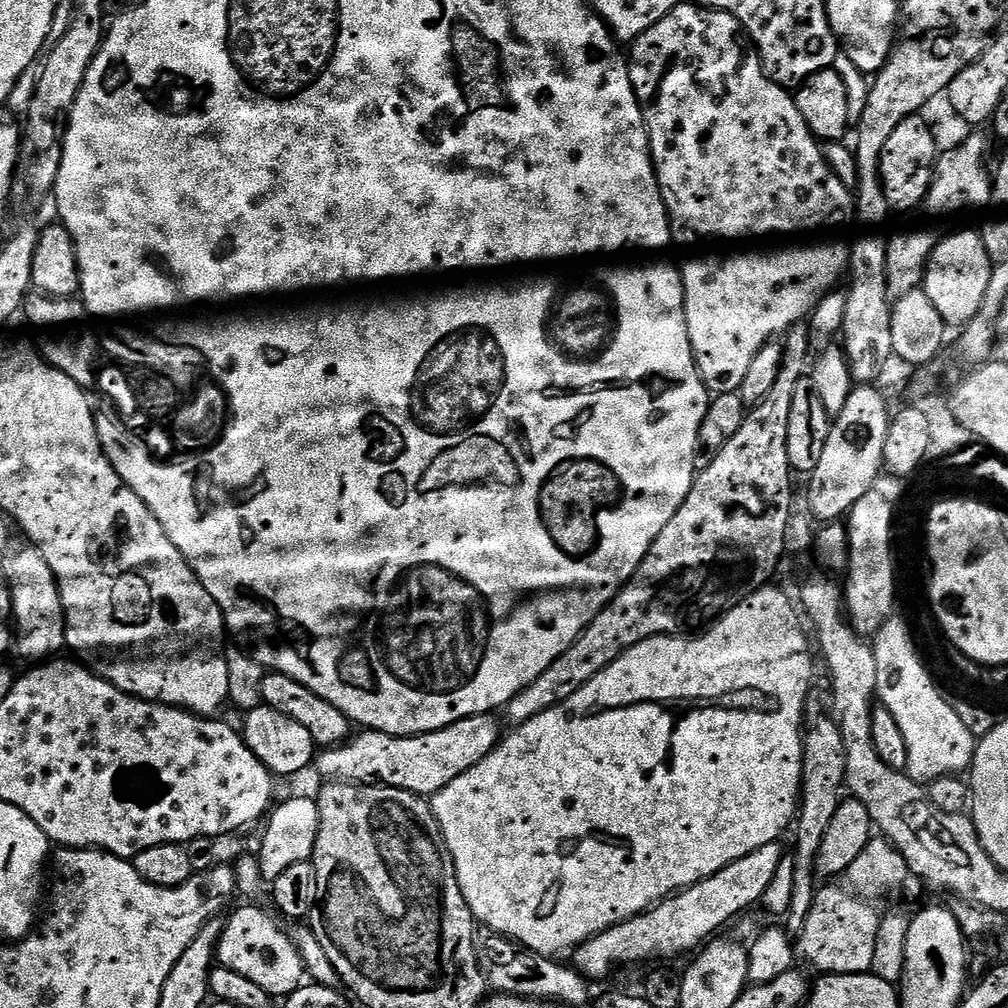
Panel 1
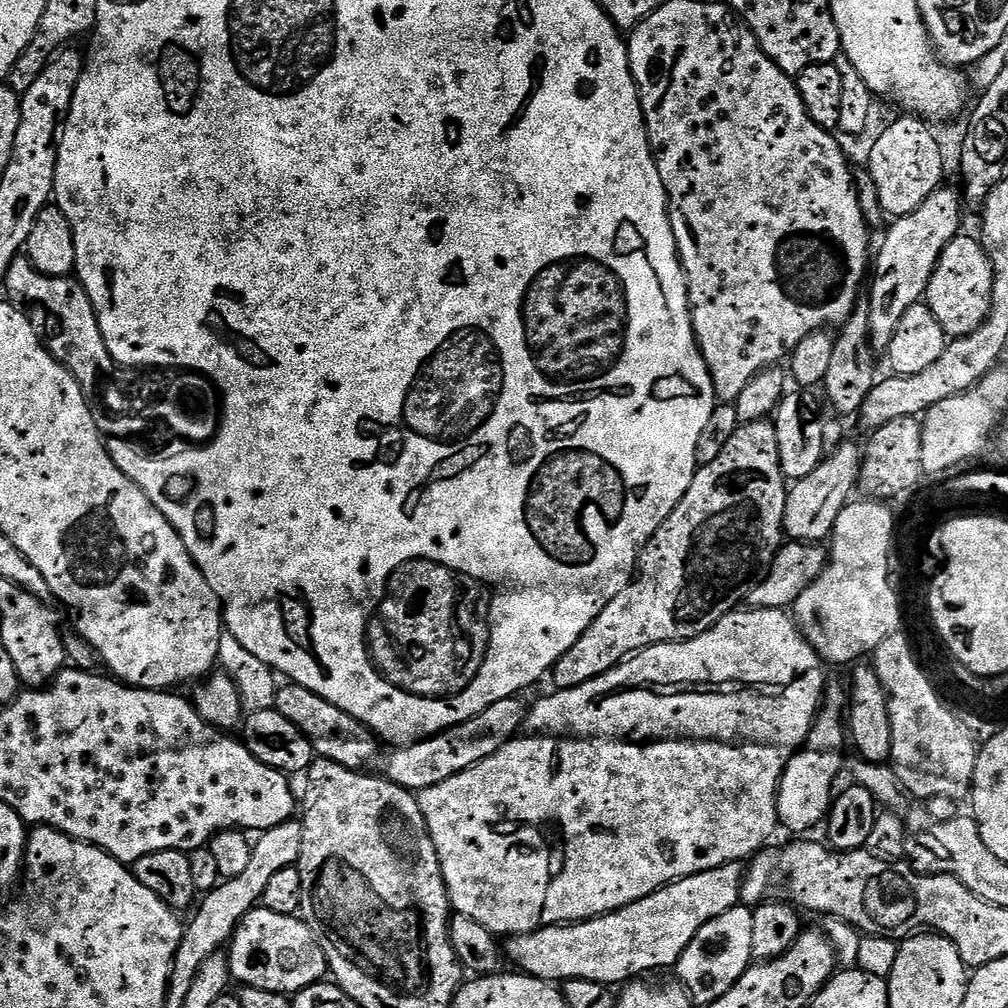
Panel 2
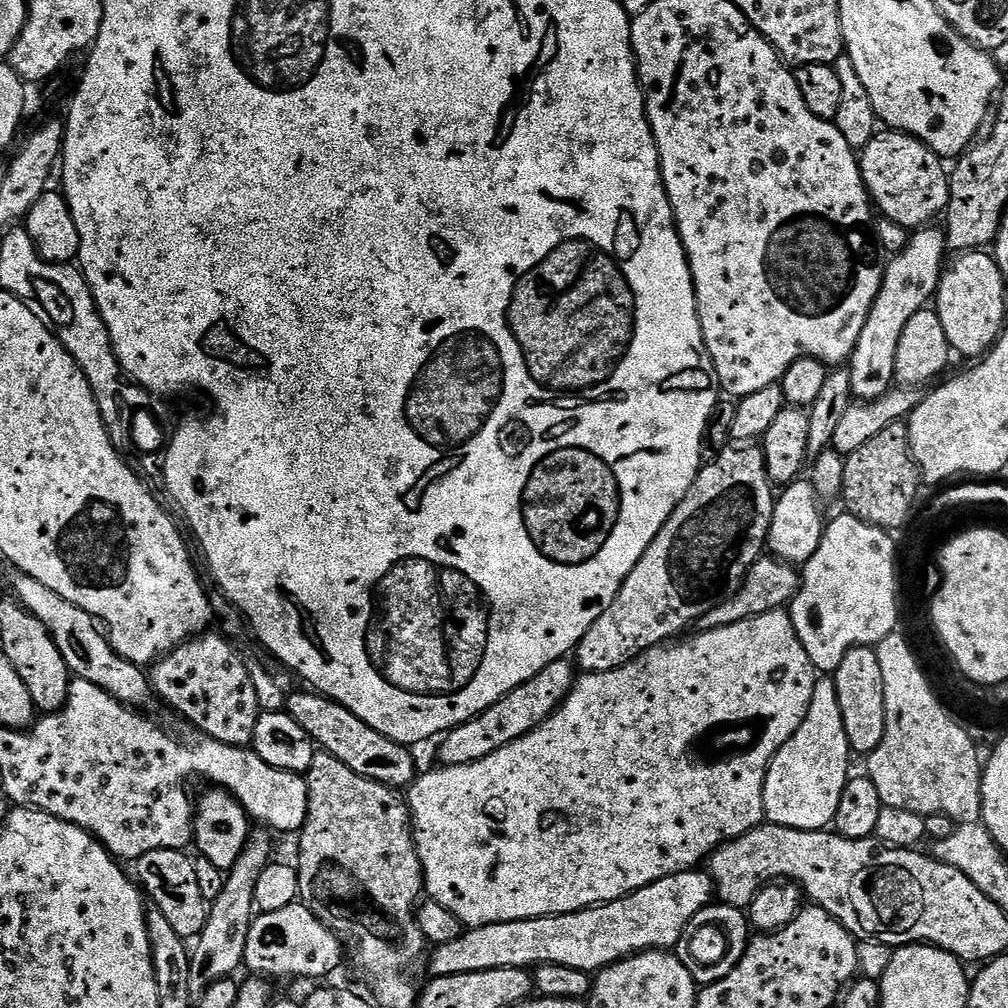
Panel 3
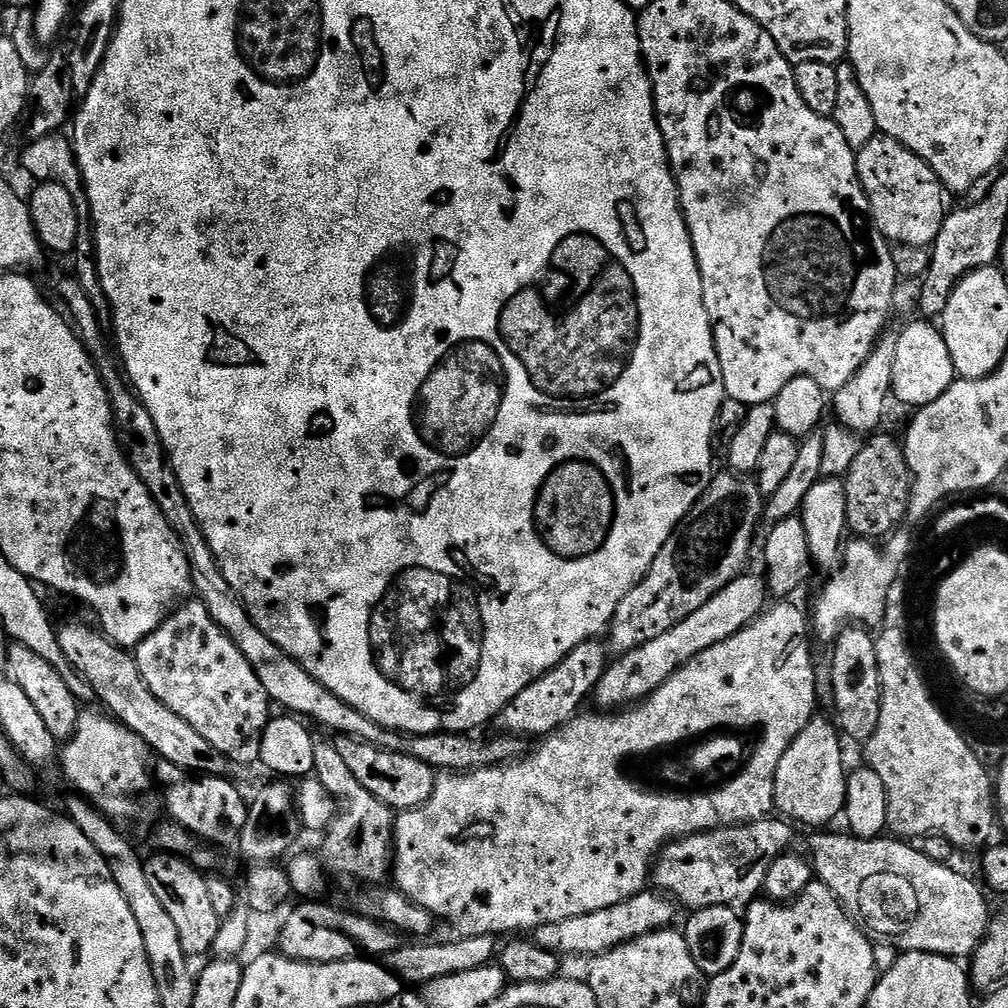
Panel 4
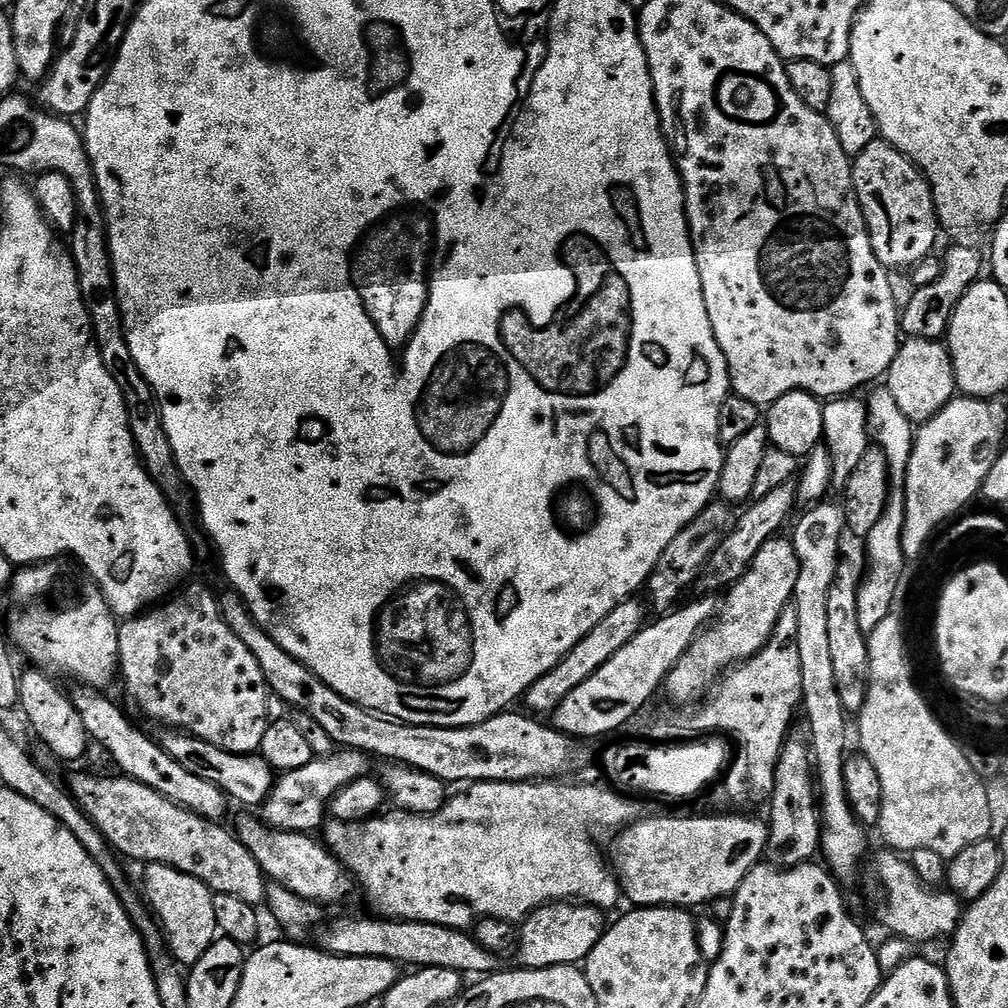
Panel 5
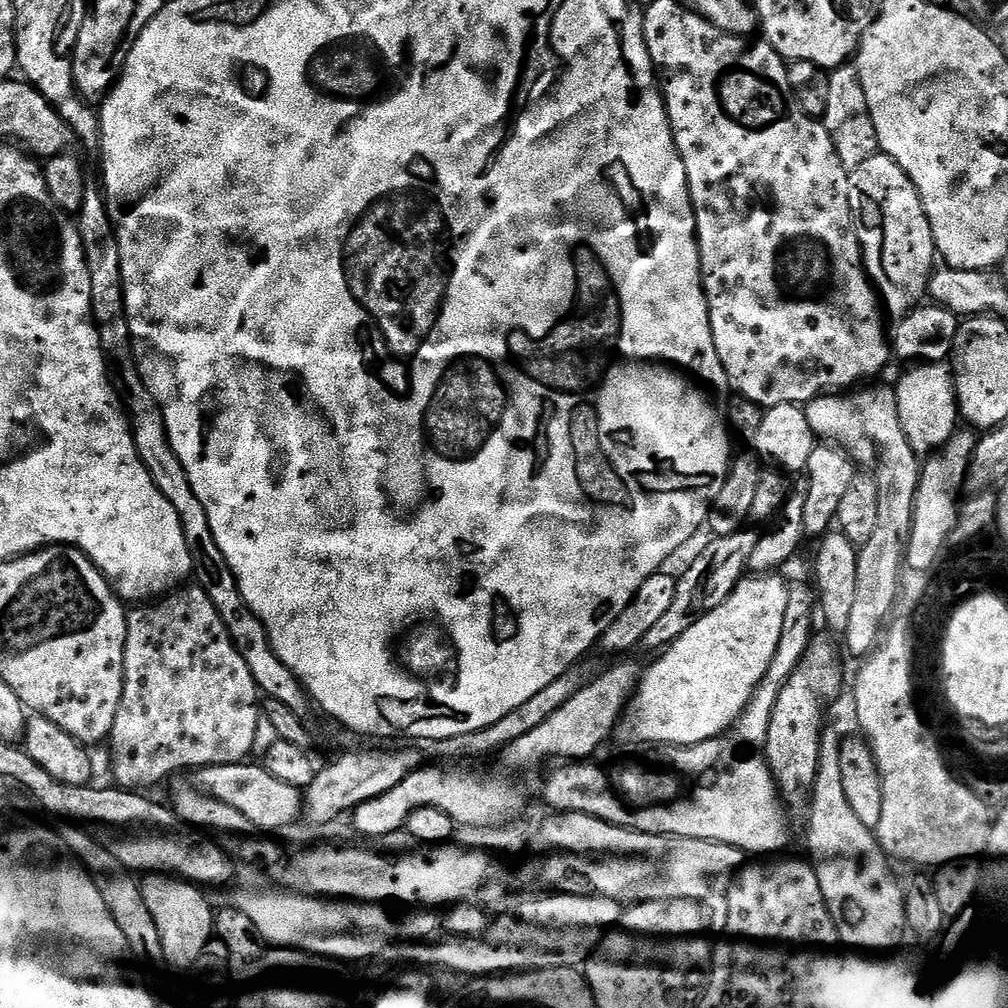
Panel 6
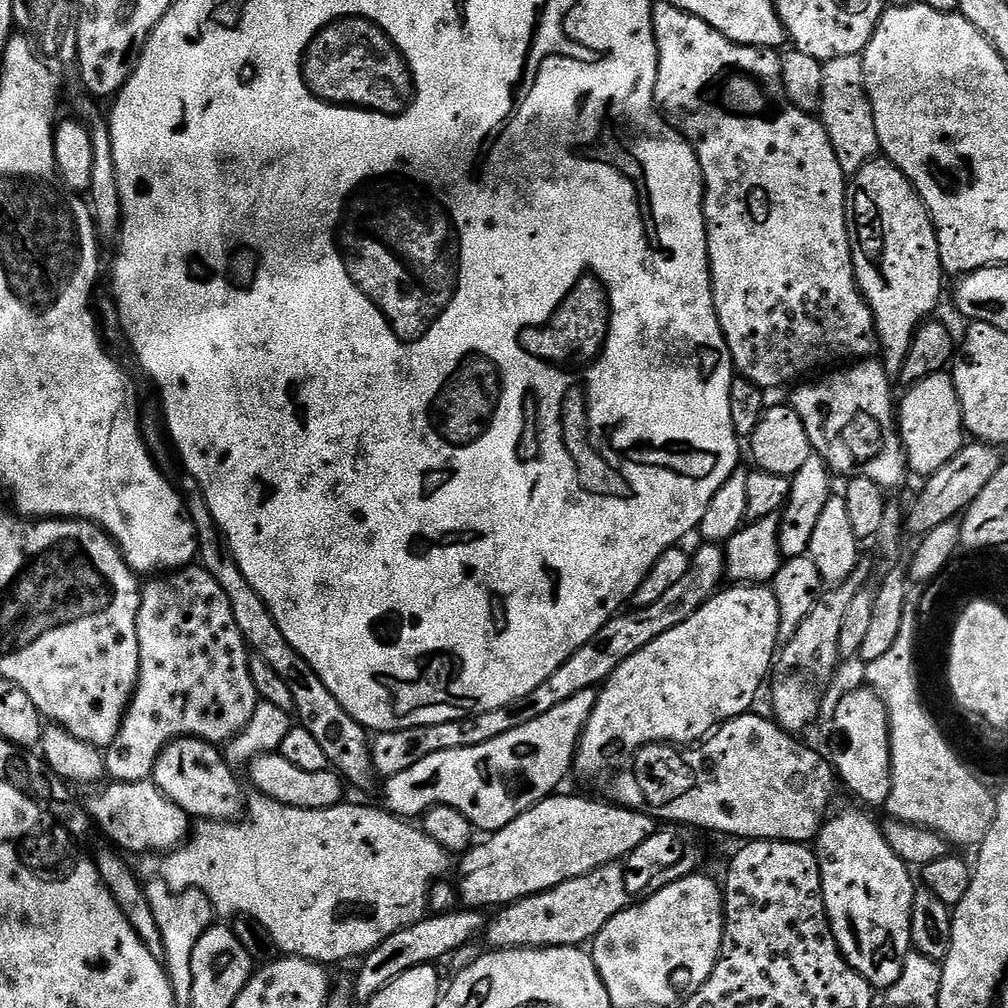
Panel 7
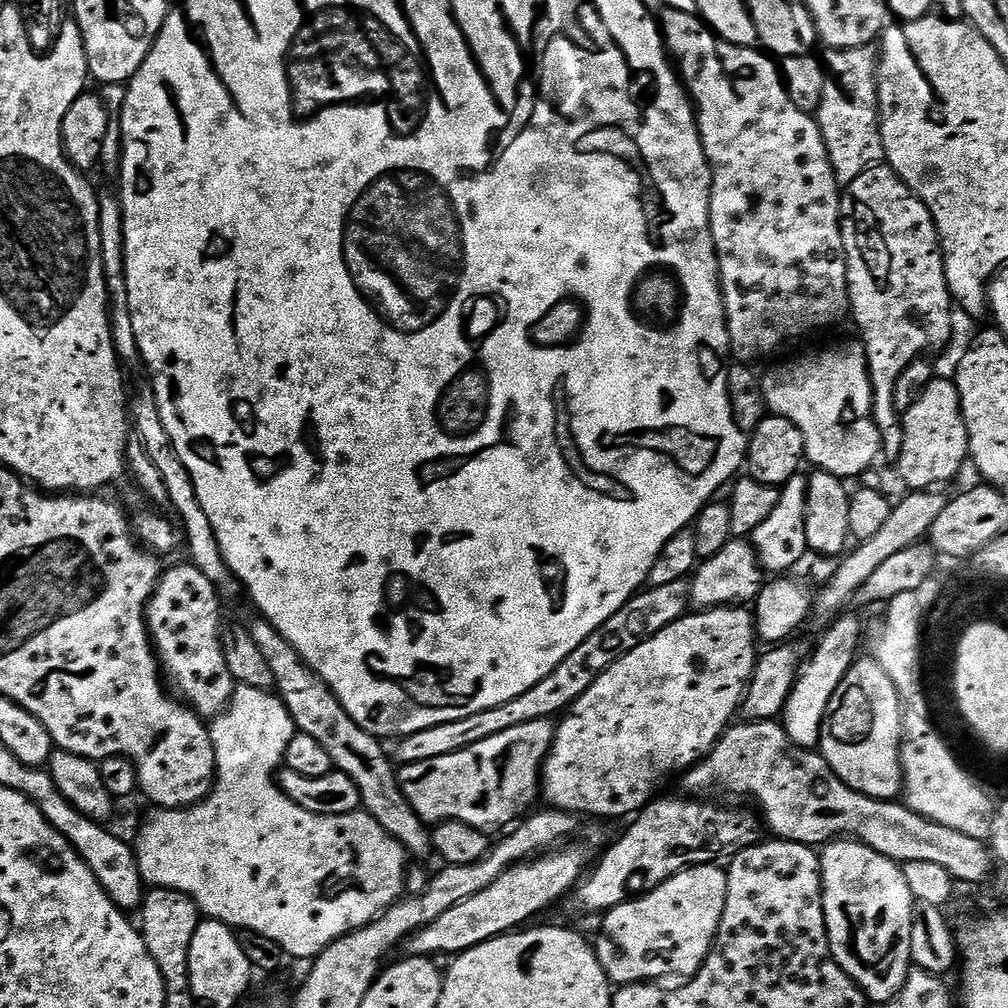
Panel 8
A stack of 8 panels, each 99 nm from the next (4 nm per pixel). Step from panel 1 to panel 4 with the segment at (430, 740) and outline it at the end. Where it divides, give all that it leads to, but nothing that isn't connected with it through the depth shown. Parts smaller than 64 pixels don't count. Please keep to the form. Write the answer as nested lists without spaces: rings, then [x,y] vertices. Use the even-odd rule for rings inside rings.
[[[593,638],[574,646],[574,650],[570,650],[562,662],[558,662],[537,680],[531,680],[521,692],[510,698],[510,702],[506,702],[494,721],[495,727],[500,727],[497,729],[501,733],[517,738],[551,736],[563,724],[570,723],[581,711],[580,703],[595,693],[609,660],[610,652],[603,639]]]

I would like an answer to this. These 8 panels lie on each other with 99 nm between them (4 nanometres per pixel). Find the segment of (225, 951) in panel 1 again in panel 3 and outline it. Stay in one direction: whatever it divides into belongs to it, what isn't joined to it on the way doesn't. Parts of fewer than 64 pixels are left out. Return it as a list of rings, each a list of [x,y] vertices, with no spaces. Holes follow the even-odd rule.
[[[299,902],[286,906],[286,910],[260,912],[253,919],[246,938],[244,968],[273,981],[288,980],[291,976],[296,980],[320,980],[330,975],[343,960],[345,963],[346,948],[342,941]]]

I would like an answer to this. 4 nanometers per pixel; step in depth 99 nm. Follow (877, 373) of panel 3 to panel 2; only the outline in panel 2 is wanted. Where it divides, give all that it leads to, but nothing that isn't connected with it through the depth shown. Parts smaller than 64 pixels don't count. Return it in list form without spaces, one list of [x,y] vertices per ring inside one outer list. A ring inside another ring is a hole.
[[[940,187],[922,206],[918,206],[918,210],[895,217],[891,221],[892,229],[890,224],[883,233],[880,253],[874,256],[874,272],[880,277],[866,294],[870,306],[870,338],[873,348],[877,350],[888,349],[890,342],[894,342],[894,334],[898,334],[898,325],[902,323],[906,310],[927,297],[930,278],[942,258],[942,250],[946,250],[954,237],[961,235],[960,223],[964,220],[965,205],[961,193],[948,187]]]

